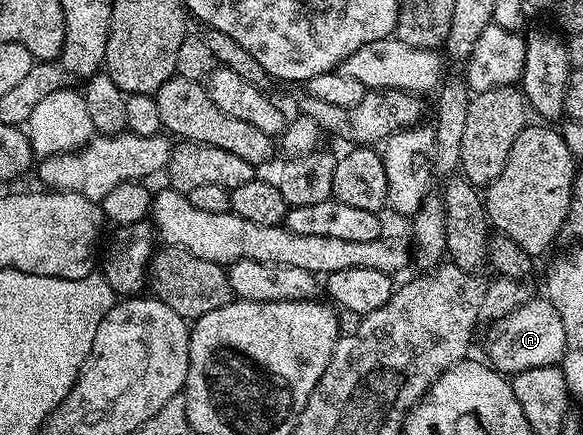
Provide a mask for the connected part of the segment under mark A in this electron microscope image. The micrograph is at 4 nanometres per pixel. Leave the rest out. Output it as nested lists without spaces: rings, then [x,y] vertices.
[[[545,297],[528,298],[527,302],[519,304],[517,309],[513,309],[507,315],[494,320],[490,324],[491,332],[487,335],[487,355],[490,366],[496,371],[502,371],[508,377],[514,377],[519,371],[533,369],[534,367],[554,367],[562,364],[565,353],[565,325],[561,325],[561,317],[557,314],[557,309]]]

